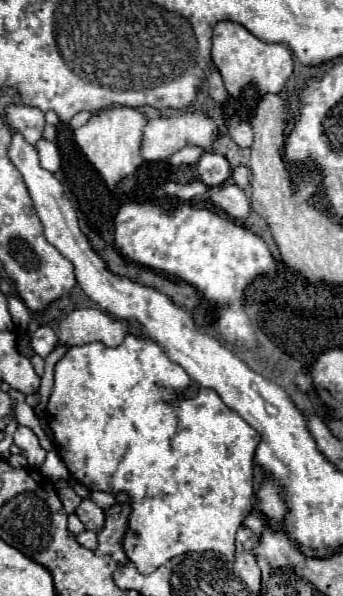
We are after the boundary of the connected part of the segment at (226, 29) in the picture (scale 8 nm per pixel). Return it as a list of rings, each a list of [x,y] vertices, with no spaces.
[[[220,21],[212,35],[212,61],[224,79],[224,87],[236,103],[242,103],[246,87],[256,87],[258,99],[266,93],[280,93],[292,75],[292,51],[282,43],[264,43],[248,29],[232,21]]]

